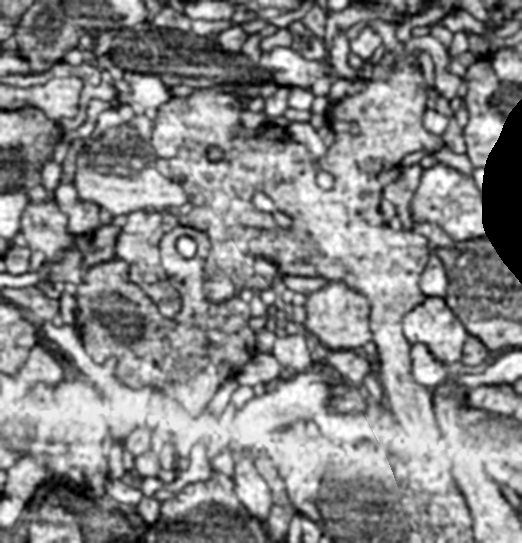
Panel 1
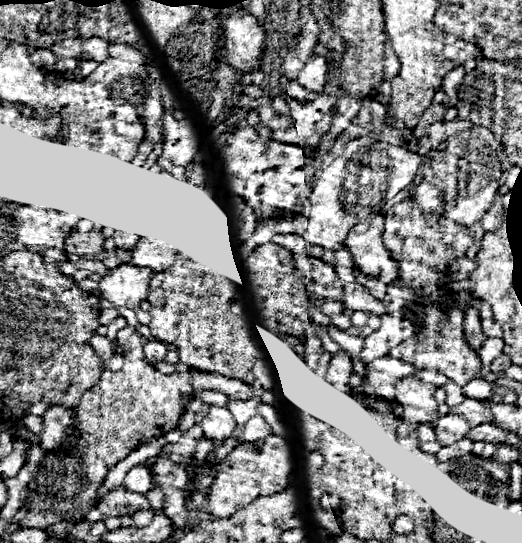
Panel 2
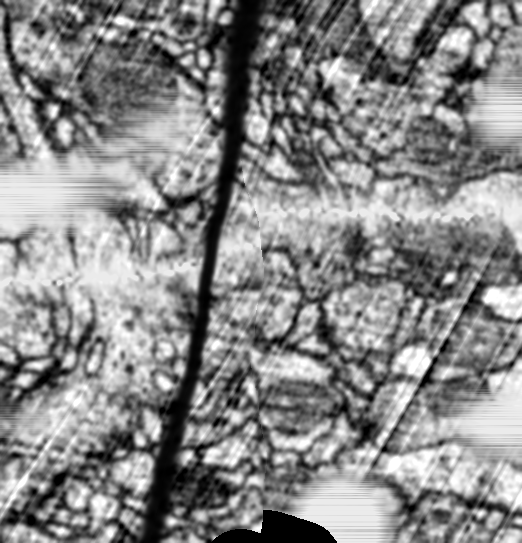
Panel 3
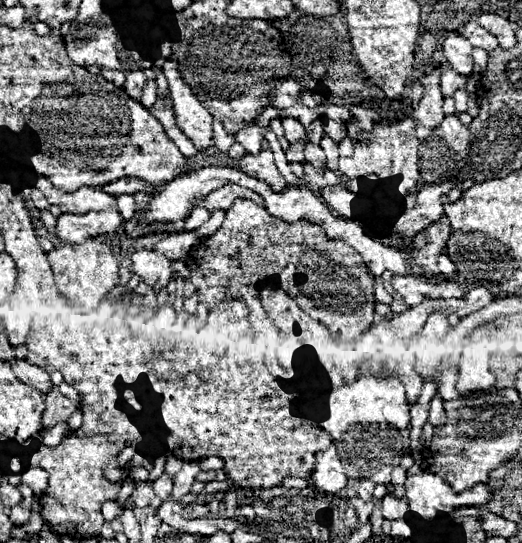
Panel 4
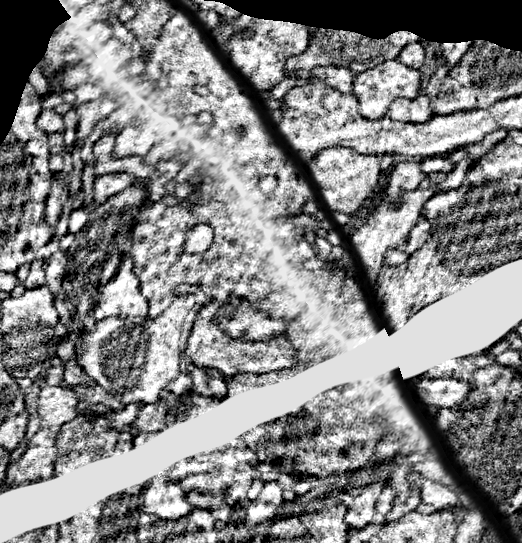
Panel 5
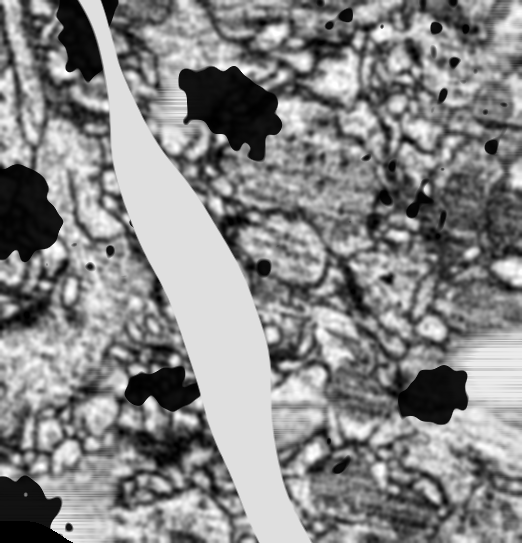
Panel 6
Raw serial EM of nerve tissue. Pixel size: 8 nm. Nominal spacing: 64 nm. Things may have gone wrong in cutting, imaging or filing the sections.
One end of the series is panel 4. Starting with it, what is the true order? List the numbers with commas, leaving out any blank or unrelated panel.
4, 1, 5, 3, 6, 2

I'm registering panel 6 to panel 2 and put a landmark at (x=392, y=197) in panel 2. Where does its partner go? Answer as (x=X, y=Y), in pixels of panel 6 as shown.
(x=337, y=414)

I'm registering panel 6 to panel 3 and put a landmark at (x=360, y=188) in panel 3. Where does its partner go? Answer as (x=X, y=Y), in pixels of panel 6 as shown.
(x=419, y=145)

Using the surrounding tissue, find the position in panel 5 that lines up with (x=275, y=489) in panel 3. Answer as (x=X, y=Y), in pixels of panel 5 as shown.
(x=50, y=328)

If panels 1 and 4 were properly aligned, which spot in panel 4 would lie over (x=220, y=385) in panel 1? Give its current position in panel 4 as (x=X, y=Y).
(x=218, y=225)

